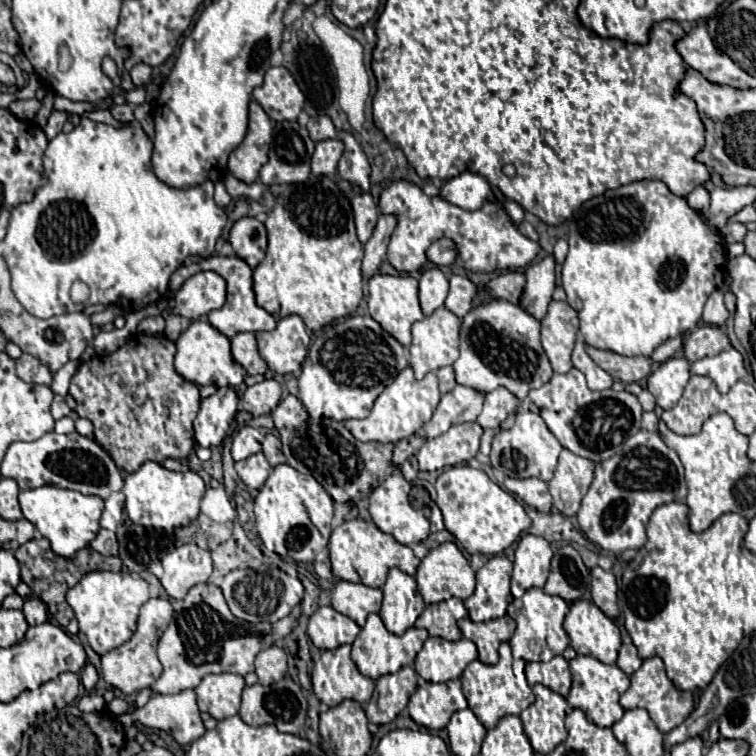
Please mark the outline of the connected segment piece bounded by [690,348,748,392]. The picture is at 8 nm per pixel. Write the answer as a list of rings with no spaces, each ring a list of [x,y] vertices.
[[[728,348],[710,358],[702,358],[698,362],[692,362],[690,372],[700,374],[700,376],[710,376],[716,382],[720,392],[730,390],[734,382],[744,380],[748,376],[744,356],[734,348]]]

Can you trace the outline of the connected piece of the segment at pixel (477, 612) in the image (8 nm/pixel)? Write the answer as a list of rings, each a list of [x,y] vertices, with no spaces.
[[[500,554],[490,558],[476,572],[476,590],[464,600],[468,616],[474,622],[486,622],[506,616],[506,610],[514,596],[510,594],[512,562]]]

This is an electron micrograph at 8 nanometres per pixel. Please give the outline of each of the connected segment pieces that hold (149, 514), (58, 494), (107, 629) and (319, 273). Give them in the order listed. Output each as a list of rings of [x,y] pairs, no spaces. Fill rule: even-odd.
[[[144,462],[136,472],[124,476],[122,492],[126,496],[126,512],[134,524],[168,530],[186,526],[200,514],[206,484],[196,472],[172,472],[158,462]]]
[[[48,484],[20,492],[20,508],[24,512],[24,518],[30,520],[36,530],[50,540],[54,554],[62,558],[74,558],[74,554],[86,548],[90,540],[98,534],[104,500],[98,496],[84,496],[80,492]]]
[[[86,572],[80,582],[68,590],[66,600],[74,610],[80,630],[88,636],[88,642],[96,654],[106,654],[132,638],[136,632],[136,618],[150,598],[150,586],[144,578],[126,572]]]
[[[310,178],[308,182],[288,184],[276,198],[276,206],[266,218],[268,230],[268,250],[266,258],[254,270],[254,294],[260,308],[270,312],[276,320],[290,314],[298,314],[310,330],[320,330],[322,326],[350,316],[362,300],[362,272],[360,264],[364,258],[362,244],[354,234],[354,214],[350,210],[350,198],[338,190],[334,178]]]

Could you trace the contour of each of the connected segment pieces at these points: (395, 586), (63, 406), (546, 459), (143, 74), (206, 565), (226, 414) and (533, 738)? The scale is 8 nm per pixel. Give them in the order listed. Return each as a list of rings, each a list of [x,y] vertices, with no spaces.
[[[392,568],[388,572],[388,580],[382,586],[384,602],[380,610],[380,618],[392,634],[404,634],[414,626],[416,618],[424,610],[424,600],[418,594],[416,580],[404,574],[400,568]]]
[[[54,396],[54,400],[52,400],[52,404],[50,407],[50,411],[52,416],[54,416],[54,420],[58,420],[58,418],[62,418],[62,416],[68,416],[70,414],[70,408],[68,408],[68,404],[64,402],[64,398],[62,396]]]
[[[518,412],[516,422],[510,430],[500,430],[492,440],[492,452],[490,462],[496,468],[502,468],[502,472],[510,478],[540,478],[548,482],[554,476],[558,456],[562,452],[562,444],[550,434],[546,422],[534,412]]]
[[[136,64],[132,70],[130,70],[130,76],[132,76],[132,82],[134,86],[144,86],[150,82],[150,74],[152,74],[152,68],[146,66],[146,64]]]
[[[184,544],[162,558],[164,574],[160,578],[170,598],[182,600],[188,590],[200,582],[208,582],[212,574],[212,558],[208,550],[196,544]]]
[[[218,388],[212,396],[202,398],[200,412],[194,420],[194,440],[198,446],[218,446],[236,414],[238,396],[232,388]]]
[[[536,684],[534,704],[530,704],[522,714],[524,732],[536,752],[550,754],[560,742],[566,740],[564,718],[568,714],[568,702],[554,690]]]

